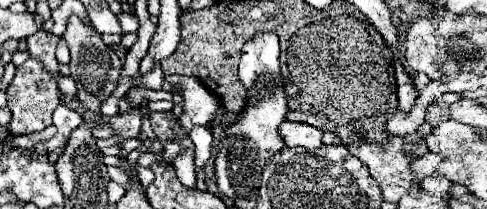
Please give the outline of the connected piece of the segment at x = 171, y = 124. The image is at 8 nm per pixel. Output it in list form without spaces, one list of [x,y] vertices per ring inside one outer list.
[[[153,112],[151,114],[151,124],[157,134],[157,140],[163,144],[163,156],[159,156],[161,162],[171,164],[171,158],[179,154],[181,148],[193,148],[189,136],[183,134],[181,126],[177,124],[175,116],[171,112]]]

